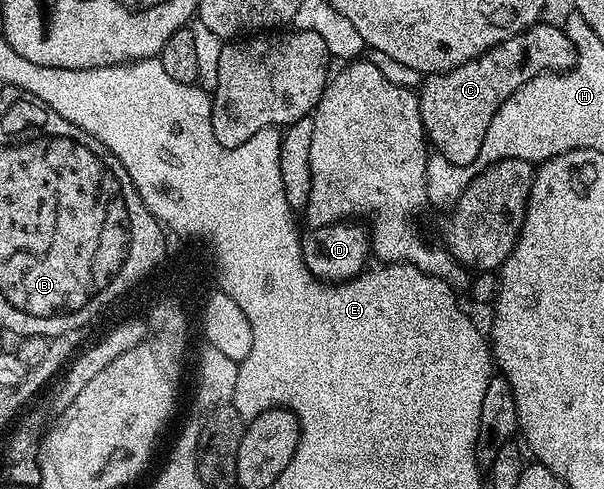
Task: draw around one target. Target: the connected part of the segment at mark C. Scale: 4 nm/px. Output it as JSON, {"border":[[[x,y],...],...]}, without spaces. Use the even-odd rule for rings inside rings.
{"border":[[[540,21],[536,26],[530,26],[528,30],[524,30],[522,34],[511,36],[507,40],[500,42],[498,46],[493,46],[486,54],[481,54],[478,58],[472,58],[467,64],[463,64],[454,70],[448,70],[442,74],[428,75],[422,81],[419,87],[417,99],[419,100],[419,112],[421,113],[421,123],[425,129],[426,139],[431,143],[432,149],[436,153],[441,154],[450,166],[472,166],[476,163],[479,156],[479,148],[485,146],[485,137],[487,136],[487,127],[491,125],[491,116],[495,116],[495,112],[499,112],[499,108],[503,104],[503,100],[510,98],[515,92],[519,92],[519,88],[523,88],[523,84],[527,84],[533,78],[537,78],[540,74],[546,72],[564,72],[572,68],[573,63],[577,61],[577,49],[571,44],[571,40],[567,40],[564,29],[560,26],[549,26],[547,23]]]}

